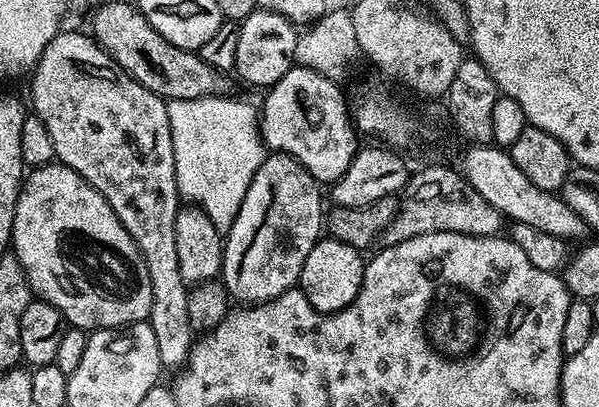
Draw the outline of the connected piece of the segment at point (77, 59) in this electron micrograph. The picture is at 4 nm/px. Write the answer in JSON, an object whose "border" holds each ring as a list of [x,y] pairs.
{"border":[[[60,31],[49,42],[38,63],[30,73],[31,104],[34,115],[45,122],[49,138],[53,138],[58,163],[72,168],[85,178],[113,206],[117,218],[129,230],[133,242],[143,255],[145,270],[149,270],[149,286],[153,286],[153,302],[149,323],[157,337],[157,354],[164,369],[179,370],[186,365],[193,329],[189,322],[189,286],[181,278],[177,263],[177,214],[181,197],[177,190],[173,138],[169,130],[169,114],[162,96],[153,94],[137,82],[90,35]]]}

